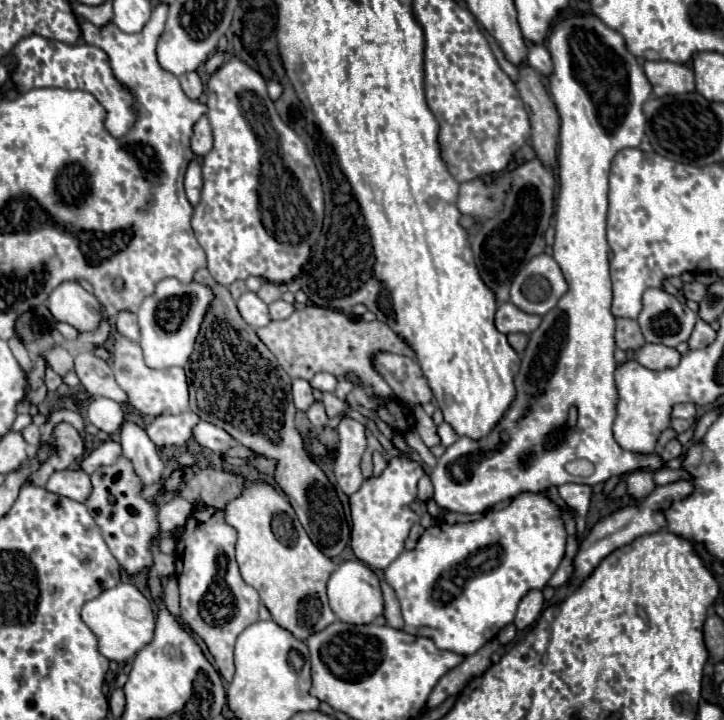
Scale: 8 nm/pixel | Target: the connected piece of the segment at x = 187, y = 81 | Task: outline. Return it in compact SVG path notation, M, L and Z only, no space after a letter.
M187 73L187 77L179 77L183 91L191 97L191 99L199 99L203 93L203 83L201 77L197 73Z

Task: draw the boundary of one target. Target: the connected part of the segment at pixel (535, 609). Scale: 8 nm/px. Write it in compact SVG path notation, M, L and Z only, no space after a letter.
M531 589L531 593L527 593L527 597L523 597L523 601L519 603L519 609L515 613L515 627L517 629L525 629L529 627L537 617L539 613L543 611L543 593L537 591L537 589Z

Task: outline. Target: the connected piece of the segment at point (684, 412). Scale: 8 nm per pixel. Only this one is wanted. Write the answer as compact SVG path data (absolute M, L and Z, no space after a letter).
M679 403L673 407L671 417L681 417L681 419L693 419L695 417L695 405L693 403Z

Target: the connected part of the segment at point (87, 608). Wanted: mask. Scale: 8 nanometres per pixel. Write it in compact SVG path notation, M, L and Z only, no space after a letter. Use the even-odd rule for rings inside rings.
M119 583L117 587L107 589L99 597L87 601L83 605L81 617L91 627L99 641L99 653L117 663L125 663L127 659L135 657L135 653L141 651L153 639L155 629L153 607L145 599L145 595L131 583Z

